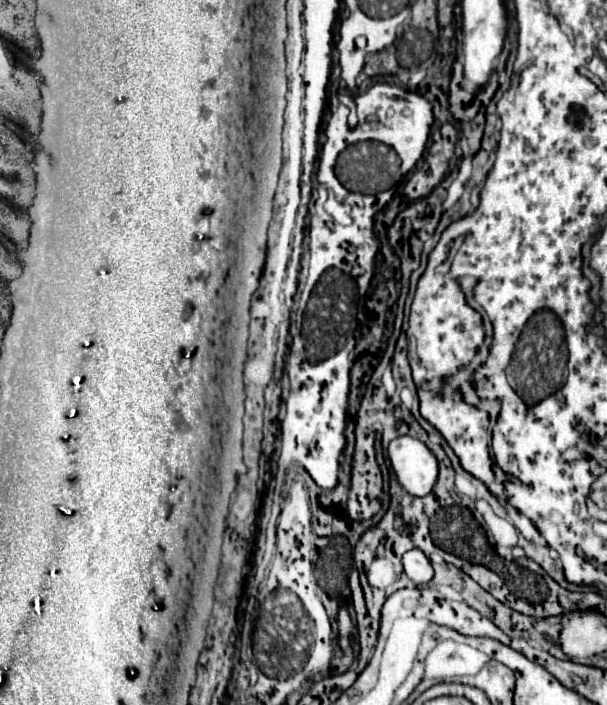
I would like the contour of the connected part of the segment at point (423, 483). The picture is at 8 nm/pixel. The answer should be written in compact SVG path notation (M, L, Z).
M398 437L390 443L388 455L400 485L416 497L432 493L438 479L438 459L414 437Z

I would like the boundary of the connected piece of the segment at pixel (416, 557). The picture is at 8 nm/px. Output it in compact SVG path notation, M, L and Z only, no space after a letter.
M412 549L412 551L408 551L404 555L404 571L418 585L424 585L424 583L432 581L432 577L434 577L432 565L430 565L428 557L420 549Z

